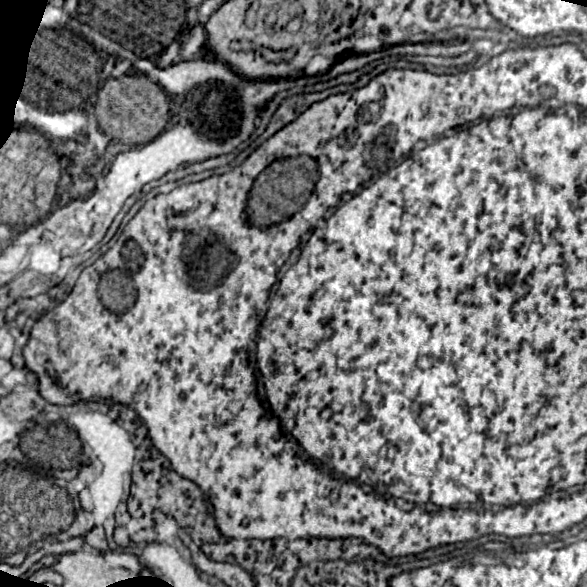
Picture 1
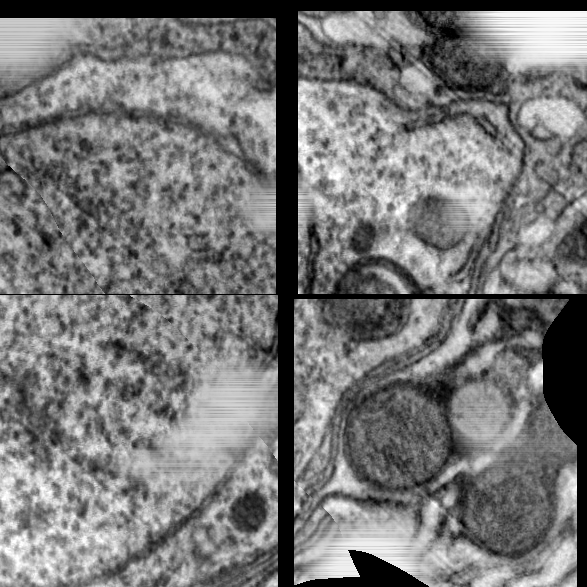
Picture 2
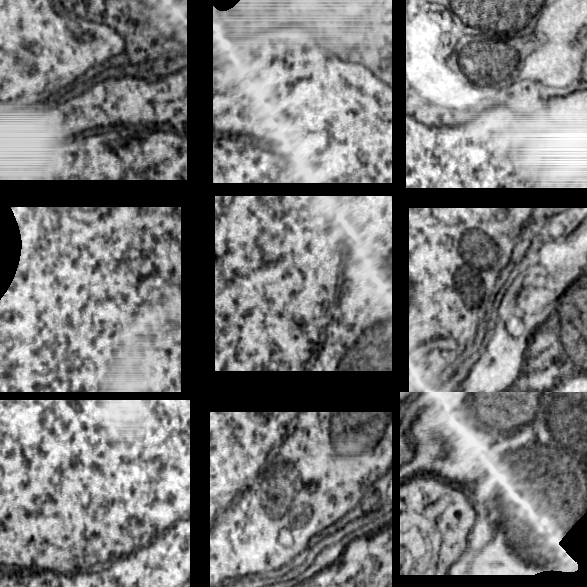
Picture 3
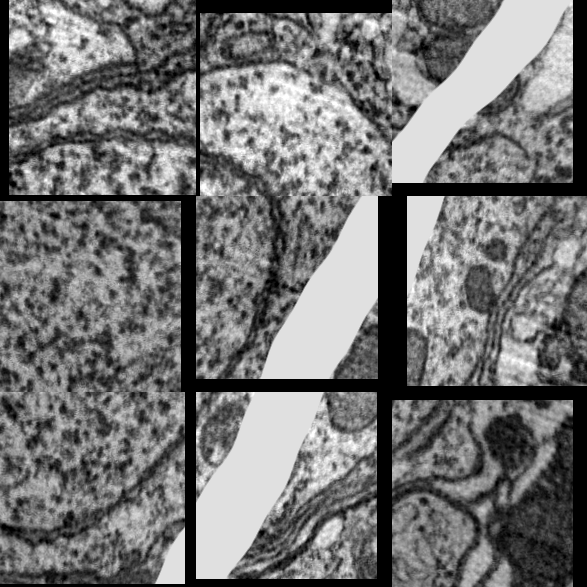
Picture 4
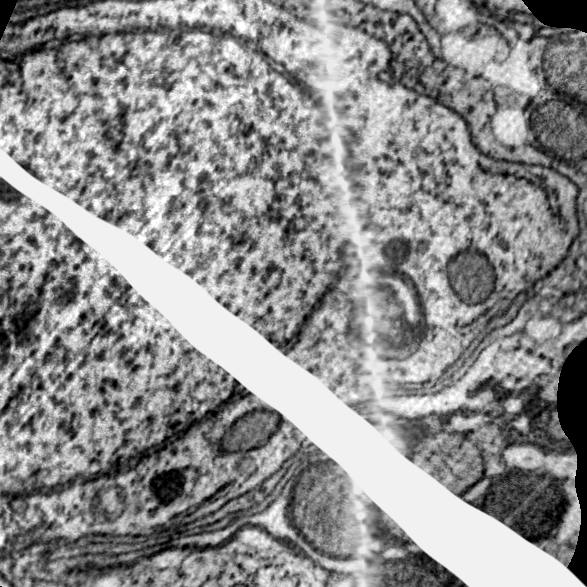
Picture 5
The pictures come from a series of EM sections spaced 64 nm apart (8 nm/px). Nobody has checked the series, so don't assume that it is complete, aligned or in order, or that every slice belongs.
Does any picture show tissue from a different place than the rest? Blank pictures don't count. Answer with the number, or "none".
none

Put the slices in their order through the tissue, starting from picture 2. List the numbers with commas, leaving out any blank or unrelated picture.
2, 5, 1, 3, 4

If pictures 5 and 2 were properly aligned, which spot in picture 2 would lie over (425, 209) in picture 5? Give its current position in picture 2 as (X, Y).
(374, 189)

